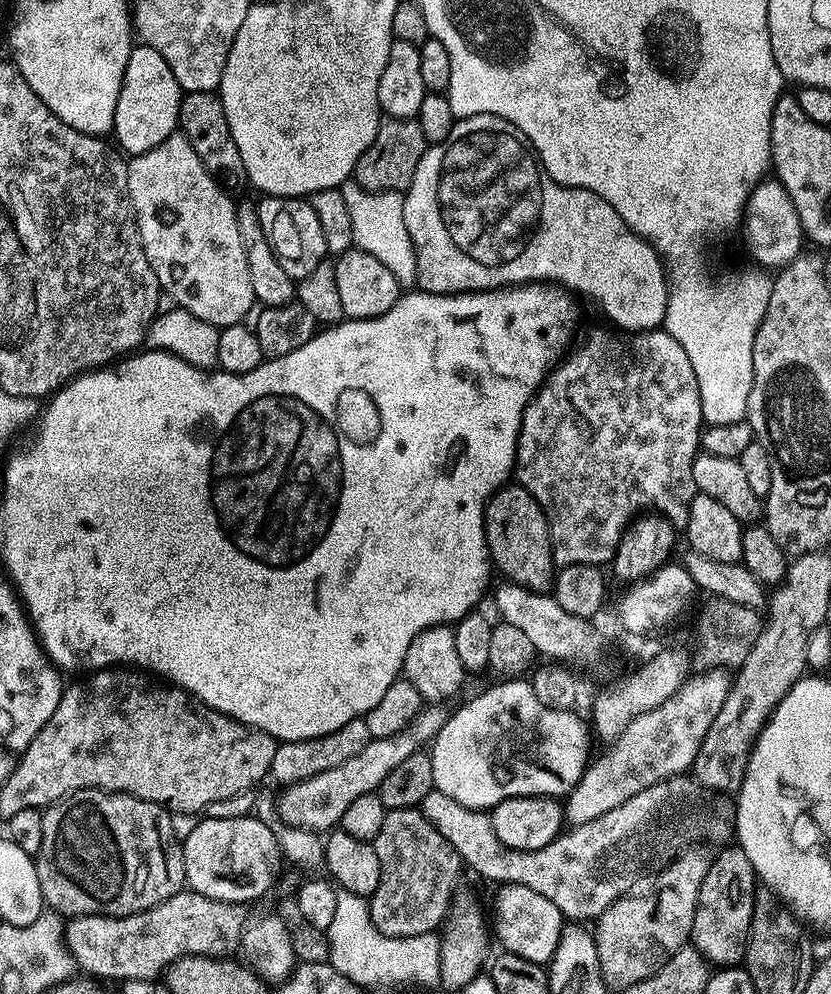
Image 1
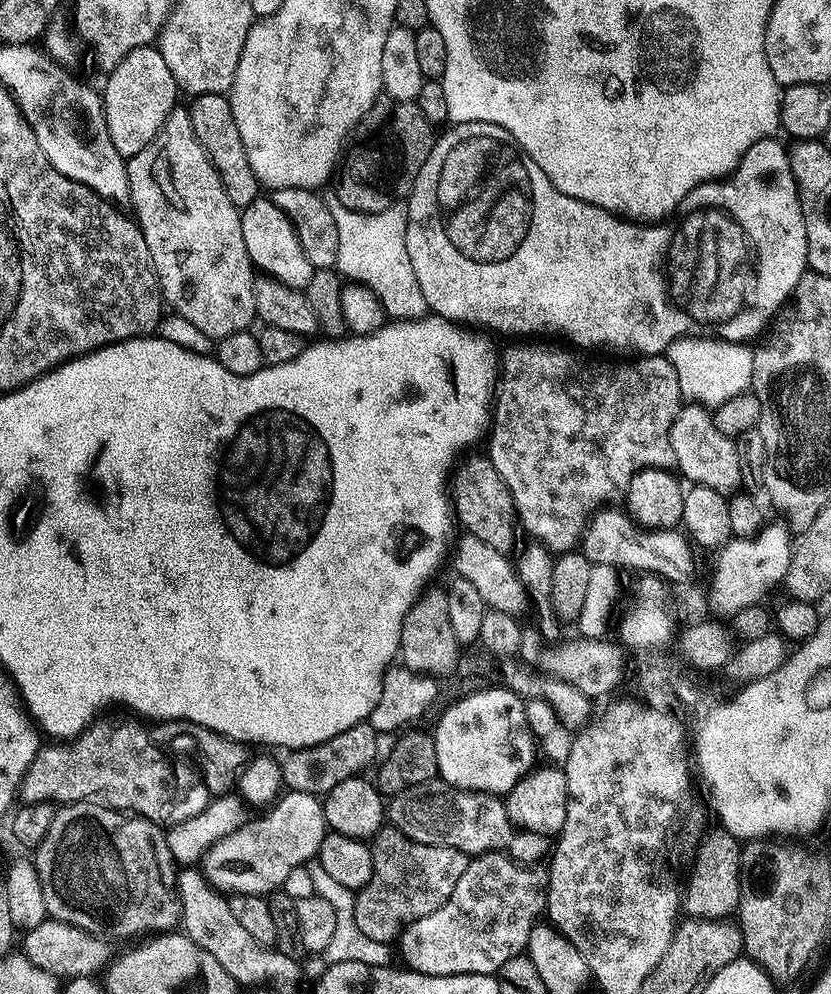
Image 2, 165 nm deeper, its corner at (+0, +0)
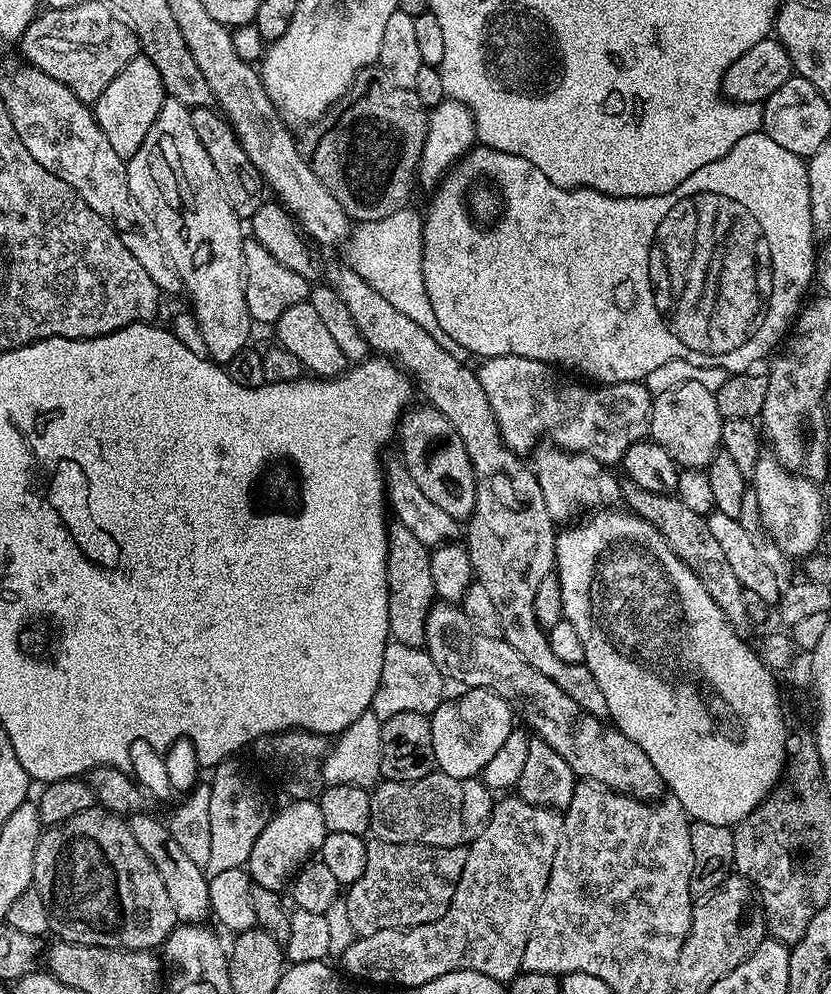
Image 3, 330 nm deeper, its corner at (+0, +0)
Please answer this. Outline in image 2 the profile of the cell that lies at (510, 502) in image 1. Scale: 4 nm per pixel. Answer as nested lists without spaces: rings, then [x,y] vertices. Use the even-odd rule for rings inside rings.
[[[484,454],[462,464],[455,469],[454,479],[450,484],[450,500],[454,505],[454,516],[459,527],[461,524],[467,535],[482,538],[486,546],[494,546],[494,550],[505,554],[511,553],[511,548],[516,544],[518,517],[514,498],[506,482],[502,482],[502,474],[494,470],[492,461]]]

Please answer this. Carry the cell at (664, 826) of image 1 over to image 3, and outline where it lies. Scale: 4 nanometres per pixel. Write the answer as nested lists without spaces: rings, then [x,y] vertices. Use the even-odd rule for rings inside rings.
[[[433,770],[414,782],[384,780],[371,789],[370,832],[377,840],[395,844],[425,844],[439,848],[459,848],[464,840],[464,816],[489,815],[494,803],[489,789],[479,779],[459,780]]]

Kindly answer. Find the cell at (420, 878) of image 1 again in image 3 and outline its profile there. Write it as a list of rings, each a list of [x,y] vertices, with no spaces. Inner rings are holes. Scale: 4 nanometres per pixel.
[[[375,838],[367,841],[366,870],[362,870],[362,878],[358,882],[347,885],[343,902],[346,906],[350,926],[356,936],[378,934],[383,928],[413,928],[426,922],[434,922],[446,914],[450,902],[454,898],[454,890],[458,886],[458,878],[462,878],[462,870],[468,857],[467,847],[439,848],[425,844],[395,844]]]

